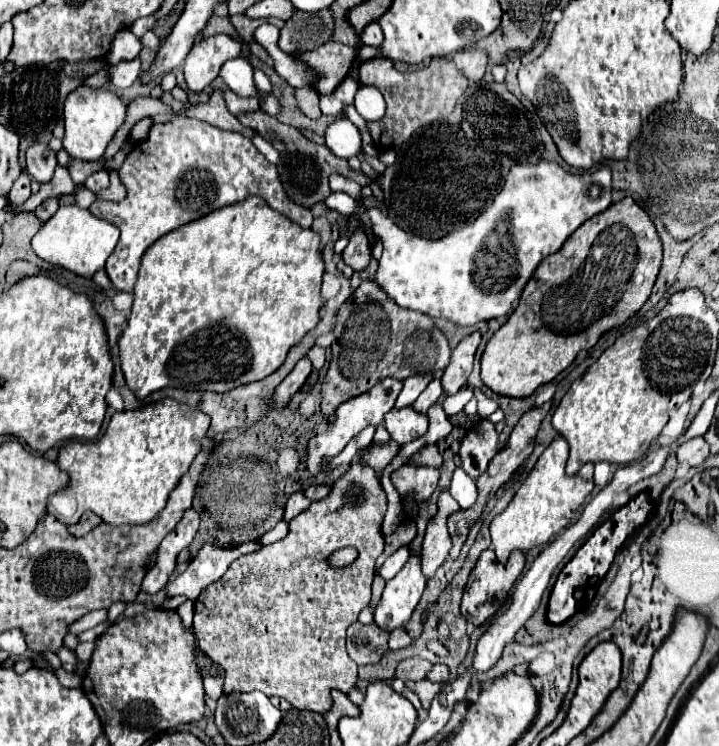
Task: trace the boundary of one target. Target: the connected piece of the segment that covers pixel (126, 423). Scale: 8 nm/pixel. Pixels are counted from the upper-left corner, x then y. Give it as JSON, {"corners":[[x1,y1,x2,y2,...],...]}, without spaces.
{"corners":[[162,399,134,411,120,411,112,415,112,421,98,441,68,441,58,453,58,467,70,475,64,495,76,499,76,511,64,523,76,523,84,511,96,513,110,525,140,525,148,523,166,505,168,493,176,487,178,479,186,473,190,463,200,451,202,439,210,427,210,417,198,409,192,409,174,399]]}

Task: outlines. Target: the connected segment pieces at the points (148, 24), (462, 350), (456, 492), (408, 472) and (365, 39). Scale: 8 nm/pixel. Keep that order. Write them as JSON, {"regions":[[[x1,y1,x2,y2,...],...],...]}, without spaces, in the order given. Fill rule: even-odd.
{"regions":[[[150,15,150,17,138,19,138,21,130,27,130,31,132,31,136,37,142,37,146,31,150,31,150,29,154,27,154,23,156,23,156,17,154,17,154,15]],[[476,331,476,333,468,335,464,341,460,341,460,345,452,351,450,363,442,375,442,387,444,387,446,395,458,393,466,385,478,345,480,345,480,333]],[[460,467,452,475,452,485,450,485,450,495,458,501,460,509,468,509,476,501,476,483,470,479]],[[408,463,392,473,392,483,396,485,400,495,414,491,416,501,422,503,434,493,434,489,438,485,438,477,440,477,438,469,432,469,428,465]],[[374,21,370,25,366,25,366,29,360,33,360,43,362,45,372,45,372,47,380,47,384,41,384,35,382,35,382,29,380,25]]]}

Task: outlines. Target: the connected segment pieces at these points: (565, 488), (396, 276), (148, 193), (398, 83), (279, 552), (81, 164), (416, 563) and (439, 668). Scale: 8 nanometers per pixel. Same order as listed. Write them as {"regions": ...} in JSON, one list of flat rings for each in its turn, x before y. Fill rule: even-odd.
{"regions":[[[556,437,540,455,534,469,530,471,530,475,526,477,526,481,510,501,510,505,490,521,490,537,492,537,496,559,500,563,506,563,508,555,516,549,528,551,536,545,548,543,554,535,558,535,562,529,566,529,572,523,574,511,578,511,580,505,586,501,586,497,592,493,594,465,586,463,582,471,570,477,564,473,568,456,569,446,566,439]],[[554,161,514,165,508,173,502,191,496,195,492,205,480,213,480,217,474,223,460,227,458,231,452,231,450,235,436,241,406,233,398,229,380,209,368,207,366,215,372,221,372,231,382,239,384,245,384,255,376,273,378,287,402,309,420,311,432,319,448,319,460,327,502,317,512,309,512,303,520,297,538,263,544,257,556,253,586,219,604,211,612,203,610,181,610,169,606,165,594,173,582,175,564,171]],[[174,117,168,123,152,125,148,137,132,147,130,155,124,159,118,173,120,173,122,185,128,191,126,199,120,201,120,203,96,199,88,207,88,211,94,217,104,219,104,221,108,221,108,223,112,223,112,225,116,225,120,229,120,243,116,245,116,249,112,251,112,255,106,261,106,273,108,273,112,285,118,291,132,291,134,289,136,275,138,275,138,269,140,269,140,259,142,259,144,251,154,241,158,241,162,235,166,235,166,233,170,233,170,231,174,231,174,229,202,217,206,213,212,213,214,209,238,203,238,201,246,199,248,195,262,197,272,209,286,215,288,219,302,225,304,229,308,229,312,225,310,209,298,207,296,203,292,203,286,197,286,193,282,189,282,183,278,181,276,167,252,145,252,141,248,137,244,137,242,133,218,129,218,127,214,127,214,125,210,125,206,121]],[[374,57,364,61,358,73,360,73,360,83,374,85,384,95,386,101,386,115,380,121,368,121,370,135,378,145,378,149,398,147,400,143,410,139,410,135,422,125,432,123,440,117,448,117,448,113,452,113,460,95,468,89,468,79,446,57,432,59,428,67,422,67,418,71,406,71,406,73,396,71,390,59]],[[364,447,350,469,332,483,330,497,312,501,306,511,288,523,290,529,284,539,232,561,228,571,194,601,194,635,202,651,224,667,224,693,258,689,268,697,284,697,294,709,326,713,332,707,332,689,348,693,356,685,358,665,346,653,346,629,356,623,358,613,370,603,374,561,384,551,382,519,388,505,374,469,360,461,362,451],[340,547,354,547,360,555,346,567,330,567,326,559]],[[104,157,98,159,98,161,90,161,90,163,86,163,86,161,72,161,70,167,68,167,68,171,70,171,72,181,80,187,86,177,90,177,92,173,104,169,104,165,106,165,106,159]],[[410,553,410,559,402,567,402,571,398,571,394,579,386,581,386,589,374,613,378,627,388,633,404,627,412,617,424,587,426,577,420,569,420,557,416,553]],[[434,665,426,677,434,683,446,683,448,681,448,667,446,665]]]}

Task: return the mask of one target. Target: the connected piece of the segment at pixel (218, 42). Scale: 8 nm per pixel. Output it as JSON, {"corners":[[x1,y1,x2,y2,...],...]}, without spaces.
{"corners":[[214,35,194,43,192,51,188,53,182,65,188,89,200,93,218,77,220,67,228,59,236,59,240,51,242,51,240,41,234,41,228,35]]}

